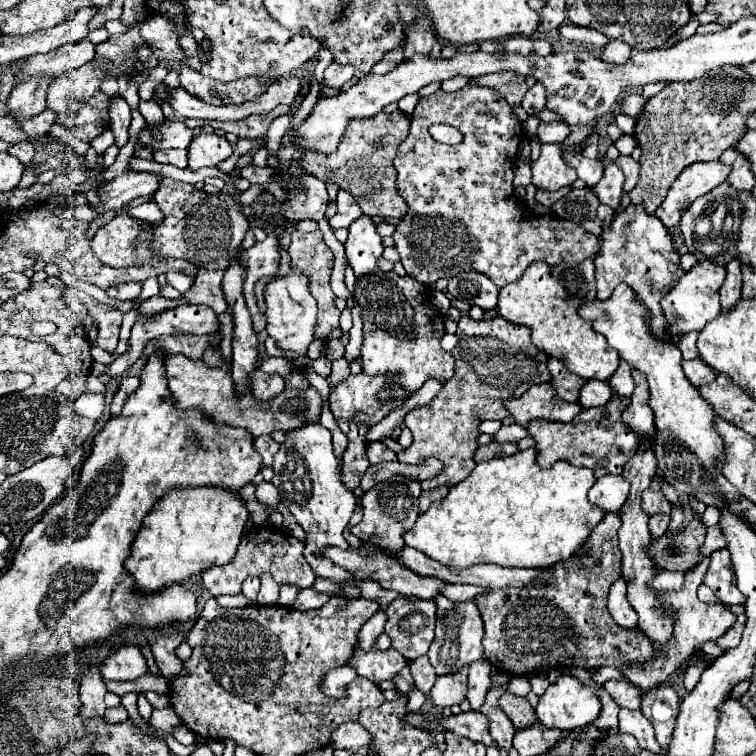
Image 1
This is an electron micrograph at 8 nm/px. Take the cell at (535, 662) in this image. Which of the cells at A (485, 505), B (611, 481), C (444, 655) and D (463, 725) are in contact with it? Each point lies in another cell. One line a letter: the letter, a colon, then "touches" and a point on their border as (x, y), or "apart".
A: touches (593, 529)
B: touches (612, 511)
C: touches (482, 625)
D: apart

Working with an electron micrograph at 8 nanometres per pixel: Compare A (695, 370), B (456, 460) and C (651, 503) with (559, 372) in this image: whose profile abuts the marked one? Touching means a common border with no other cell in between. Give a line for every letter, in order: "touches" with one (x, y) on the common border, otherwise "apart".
A: apart
B: touches (548, 370)
C: apart

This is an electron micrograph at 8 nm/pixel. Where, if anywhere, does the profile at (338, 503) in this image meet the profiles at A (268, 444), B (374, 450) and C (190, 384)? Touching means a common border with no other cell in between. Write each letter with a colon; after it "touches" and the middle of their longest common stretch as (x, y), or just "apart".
A: touches (274, 454)
B: apart
C: touches (301, 425)

